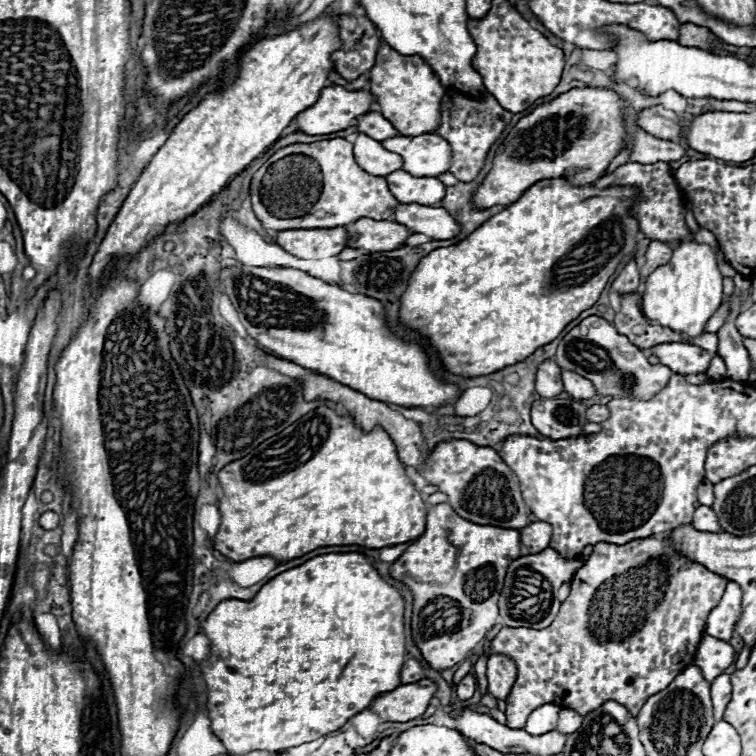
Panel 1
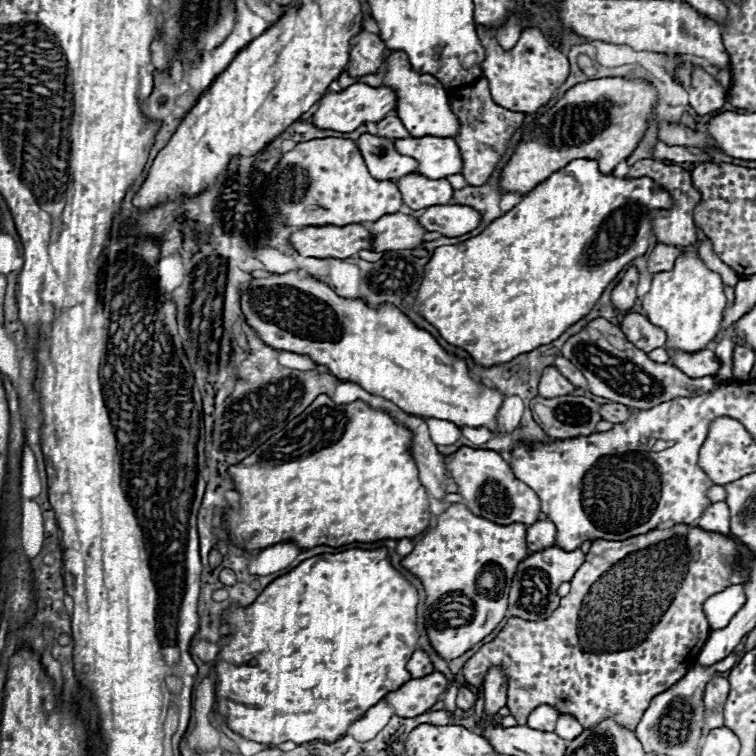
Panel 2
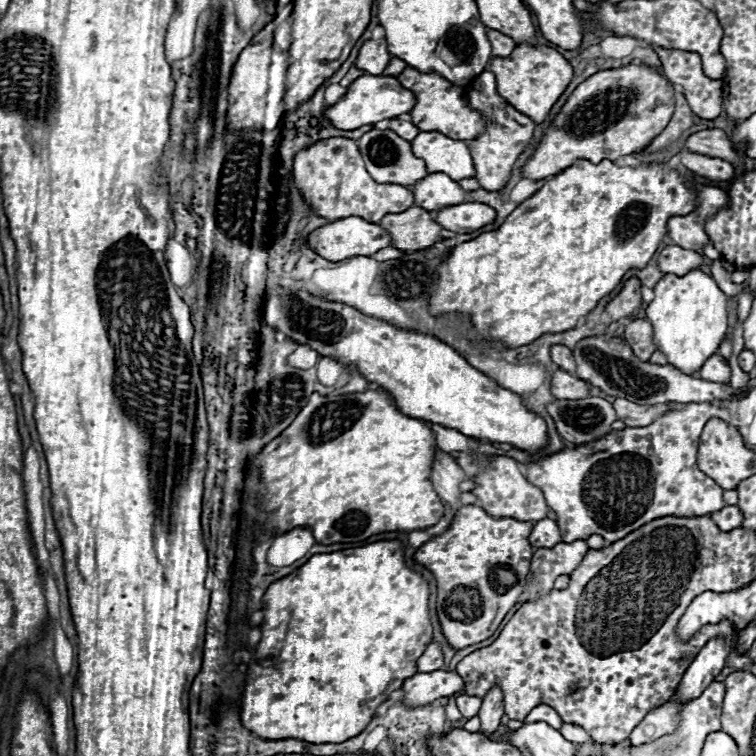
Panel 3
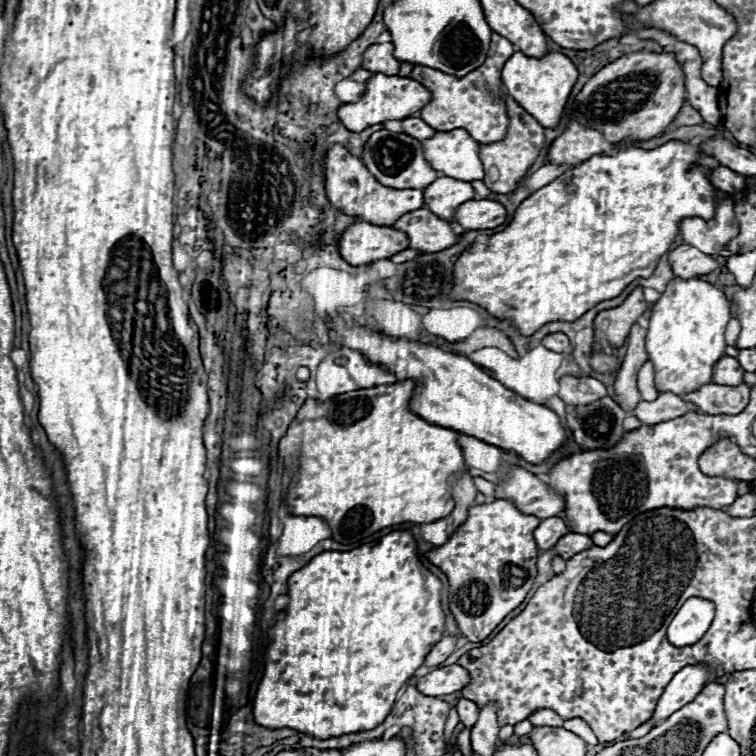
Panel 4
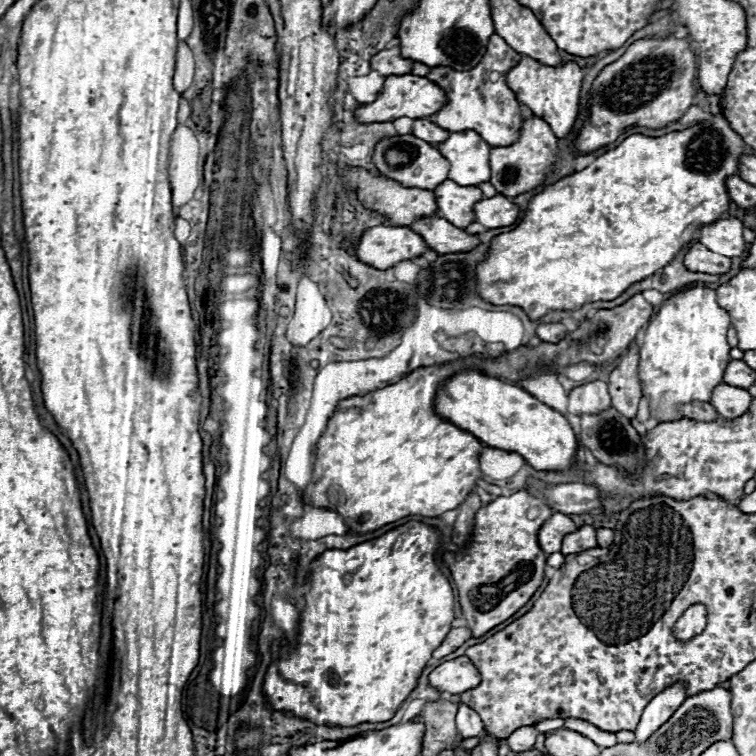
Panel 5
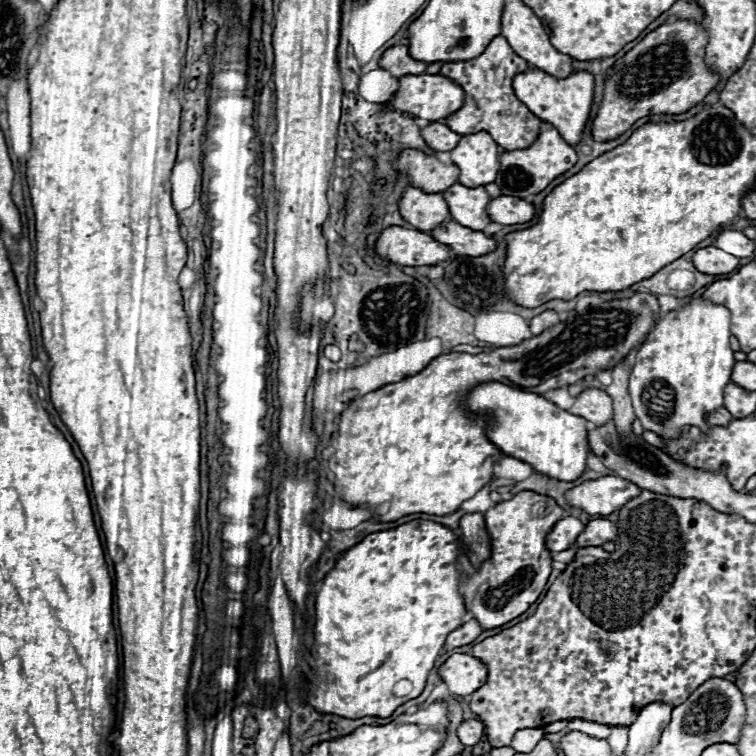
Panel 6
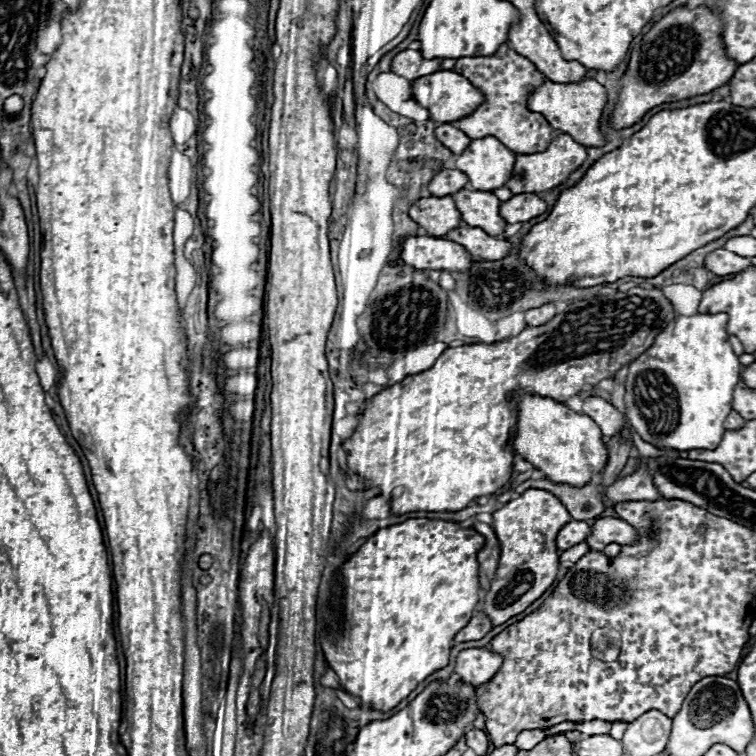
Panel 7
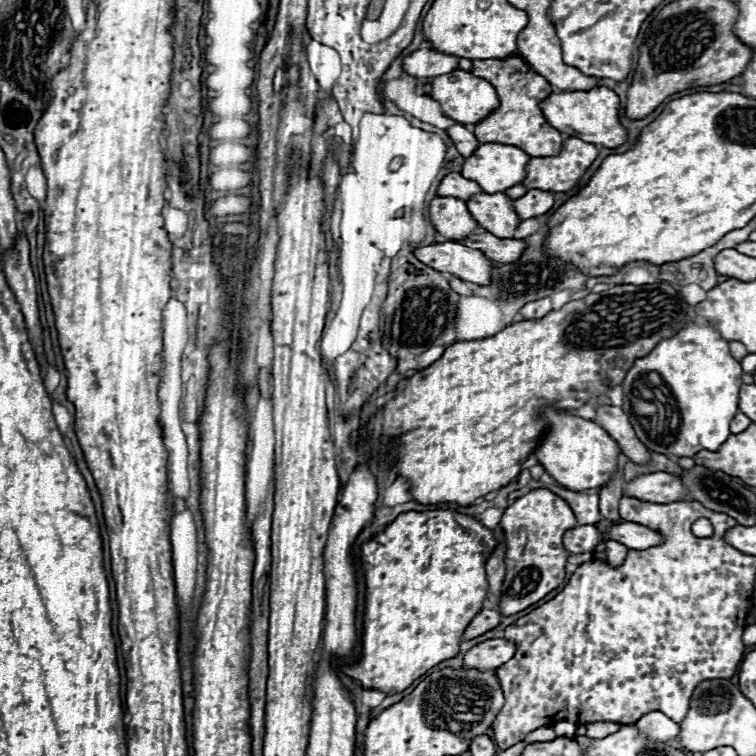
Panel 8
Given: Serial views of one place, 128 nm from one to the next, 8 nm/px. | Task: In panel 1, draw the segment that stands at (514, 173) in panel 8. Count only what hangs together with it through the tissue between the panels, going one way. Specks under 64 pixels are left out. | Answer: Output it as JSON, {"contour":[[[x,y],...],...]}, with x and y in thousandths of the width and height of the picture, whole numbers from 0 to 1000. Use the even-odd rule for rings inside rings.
{"contour":[[[579,177],[521,180],[505,185],[505,193],[532,206],[532,222],[553,235],[579,233],[595,220],[595,193]]]}

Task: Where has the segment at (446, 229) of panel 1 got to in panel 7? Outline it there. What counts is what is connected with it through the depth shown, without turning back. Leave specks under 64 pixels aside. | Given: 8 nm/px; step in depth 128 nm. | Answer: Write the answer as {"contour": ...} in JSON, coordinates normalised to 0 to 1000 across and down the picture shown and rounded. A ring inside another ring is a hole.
{"contour":[[[683,257],[661,270],[661,286],[672,296],[698,294],[722,280],[722,267],[709,257]]]}

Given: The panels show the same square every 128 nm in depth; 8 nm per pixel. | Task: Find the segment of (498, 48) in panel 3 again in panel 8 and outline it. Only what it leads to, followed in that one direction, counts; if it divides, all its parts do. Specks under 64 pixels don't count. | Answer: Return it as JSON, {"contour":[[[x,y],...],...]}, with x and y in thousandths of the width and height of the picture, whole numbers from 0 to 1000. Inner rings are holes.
{"contour":[[[672,74],[664,79],[624,79],[624,98],[646,106],[656,116],[661,132],[661,140],[627,167],[627,180],[635,190],[672,190],[690,196],[701,206],[735,206],[743,198],[743,177],[725,167],[720,151],[714,151],[712,143],[712,138],[725,130],[730,116],[698,87],[698,82],[693,82],[688,74]]]}

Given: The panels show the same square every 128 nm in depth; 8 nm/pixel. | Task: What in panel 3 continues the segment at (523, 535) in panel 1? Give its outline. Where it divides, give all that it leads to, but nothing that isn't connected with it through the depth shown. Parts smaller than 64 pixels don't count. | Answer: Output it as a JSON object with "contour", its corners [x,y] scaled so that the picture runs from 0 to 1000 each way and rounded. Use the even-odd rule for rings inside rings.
{"contour":[[[728,685],[709,690],[698,714],[706,725],[730,725],[730,722],[741,720],[741,704],[738,704],[735,690]]]}

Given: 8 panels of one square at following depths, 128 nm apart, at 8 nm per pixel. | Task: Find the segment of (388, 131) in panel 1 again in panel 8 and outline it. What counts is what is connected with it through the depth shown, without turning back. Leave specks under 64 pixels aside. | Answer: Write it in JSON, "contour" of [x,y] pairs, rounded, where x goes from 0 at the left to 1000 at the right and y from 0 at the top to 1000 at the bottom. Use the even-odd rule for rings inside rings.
{"contour":[[[601,164],[601,167],[590,169],[590,177],[598,183],[603,198],[606,198],[614,209],[619,209],[619,204],[624,204],[624,198],[630,198],[630,193],[632,193],[630,180],[627,180],[614,164]]]}

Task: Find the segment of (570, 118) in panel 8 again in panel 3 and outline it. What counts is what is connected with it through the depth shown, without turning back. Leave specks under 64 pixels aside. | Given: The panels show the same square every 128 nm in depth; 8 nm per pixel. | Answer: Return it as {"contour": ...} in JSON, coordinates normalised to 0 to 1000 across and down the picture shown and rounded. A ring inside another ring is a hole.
{"contour":[[[698,56],[685,58],[669,77],[651,77],[646,90],[656,101],[659,124],[685,148],[704,156],[709,164],[720,161],[728,143],[735,138],[735,132],[743,127],[757,106],[757,87],[741,69],[725,61],[706,61]]]}

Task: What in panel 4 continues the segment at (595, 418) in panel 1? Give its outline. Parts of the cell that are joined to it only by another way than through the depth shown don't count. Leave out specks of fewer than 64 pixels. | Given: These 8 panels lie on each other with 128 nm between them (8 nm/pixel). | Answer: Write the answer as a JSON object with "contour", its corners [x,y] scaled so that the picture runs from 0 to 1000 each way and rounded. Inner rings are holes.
{"contour":[[[878,519],[878,521],[870,521],[870,526],[865,532],[841,534],[841,540],[833,548],[841,550],[849,561],[865,563],[865,561],[889,556],[889,553],[905,550],[907,545],[915,545],[915,542],[926,545],[918,534],[905,532],[899,524],[894,524],[889,519]]]}

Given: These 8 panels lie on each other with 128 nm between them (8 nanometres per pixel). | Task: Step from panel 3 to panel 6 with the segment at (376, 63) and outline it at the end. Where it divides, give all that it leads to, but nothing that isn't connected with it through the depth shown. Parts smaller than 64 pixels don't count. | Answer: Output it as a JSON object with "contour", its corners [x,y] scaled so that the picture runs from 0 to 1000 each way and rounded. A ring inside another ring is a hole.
{"contour":[[[521,61],[513,63],[505,77],[503,77],[503,90],[513,93],[519,101],[532,103],[534,98],[558,98],[563,93],[563,82],[553,82],[548,77],[542,77],[540,63],[537,61]]]}

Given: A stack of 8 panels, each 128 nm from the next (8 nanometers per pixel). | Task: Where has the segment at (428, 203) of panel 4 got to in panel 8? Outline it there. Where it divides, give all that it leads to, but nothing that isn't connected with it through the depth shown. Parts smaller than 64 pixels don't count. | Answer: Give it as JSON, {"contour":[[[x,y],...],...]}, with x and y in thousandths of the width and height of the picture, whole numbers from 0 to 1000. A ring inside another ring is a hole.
{"contour":[[[627,257],[622,265],[616,265],[616,272],[632,299],[659,315],[677,315],[688,296],[677,265],[669,257]]]}

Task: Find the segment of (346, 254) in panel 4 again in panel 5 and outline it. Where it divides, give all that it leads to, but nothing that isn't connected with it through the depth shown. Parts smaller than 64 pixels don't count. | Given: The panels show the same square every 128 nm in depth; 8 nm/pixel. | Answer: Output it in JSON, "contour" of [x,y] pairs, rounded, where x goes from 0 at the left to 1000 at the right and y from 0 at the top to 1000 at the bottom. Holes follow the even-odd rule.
{"contour":[[[540,299],[484,302],[471,323],[471,341],[492,354],[511,357],[524,347],[566,333],[561,317]]]}

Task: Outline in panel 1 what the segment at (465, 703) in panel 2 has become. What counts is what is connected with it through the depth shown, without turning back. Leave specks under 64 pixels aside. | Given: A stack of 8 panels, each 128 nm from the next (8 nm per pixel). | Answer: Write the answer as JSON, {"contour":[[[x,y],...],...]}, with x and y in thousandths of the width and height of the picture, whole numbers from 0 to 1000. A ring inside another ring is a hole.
{"contour":[[[619,889],[619,892],[608,899],[608,905],[603,907],[603,918],[606,918],[608,926],[619,926],[619,923],[627,918],[627,913],[630,913],[630,897],[627,897],[624,889]]]}

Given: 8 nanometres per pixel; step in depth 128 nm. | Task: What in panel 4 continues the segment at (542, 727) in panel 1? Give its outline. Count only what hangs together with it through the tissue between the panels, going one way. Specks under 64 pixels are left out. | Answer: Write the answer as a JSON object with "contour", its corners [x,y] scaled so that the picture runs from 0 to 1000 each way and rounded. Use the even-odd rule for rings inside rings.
{"contour":[[[725,937],[709,939],[706,944],[698,947],[698,952],[701,952],[706,960],[743,960],[743,958],[746,958],[746,952],[743,952],[733,939],[725,939]]]}

